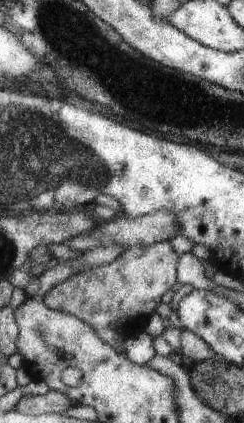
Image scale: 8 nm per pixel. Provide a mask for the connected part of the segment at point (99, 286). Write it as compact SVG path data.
M168 240L147 245L131 246L121 251L109 264L84 270L54 284L41 296L43 304L72 314L93 328L97 338L109 344L115 352L123 353L123 329L136 318L154 313L161 295L176 281L177 252Z

